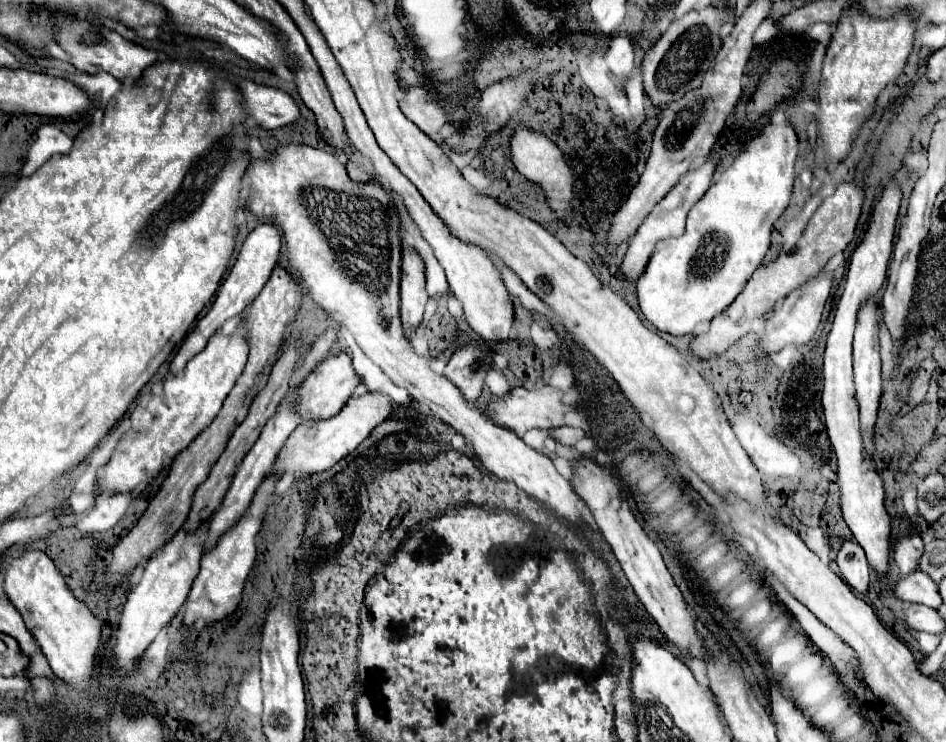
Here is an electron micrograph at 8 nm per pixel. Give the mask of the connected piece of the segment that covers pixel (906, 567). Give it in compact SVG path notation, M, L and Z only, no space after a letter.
M905 533L897 537L893 557L901 569L901 575L909 575L911 571L917 569L921 553L923 553L923 541L917 533Z

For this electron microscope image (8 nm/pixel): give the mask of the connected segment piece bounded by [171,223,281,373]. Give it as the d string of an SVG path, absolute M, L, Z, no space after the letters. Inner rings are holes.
M261 223L257 225L249 237L245 239L241 251L239 251L239 257L237 257L237 263L233 265L231 273L227 275L227 279L223 281L211 309L207 311L205 317L199 319L199 323L195 325L195 329L187 335L187 339L183 341L183 345L179 347L173 363L171 363L171 373L175 373L177 369L183 369L185 367L185 361L189 361L189 357L197 355L201 349L205 349L209 337L231 317L237 317L243 313L243 309L253 301L253 297L257 297L257 293L263 289L263 285L269 281L271 277L271 271L273 267L277 265L277 257L279 257L279 249L281 249L281 235L277 231L275 225L271 223Z

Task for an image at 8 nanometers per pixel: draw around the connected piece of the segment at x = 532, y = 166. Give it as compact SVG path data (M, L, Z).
M517 127L517 131L513 133L511 139L511 153L513 153L513 163L515 167L533 183L539 183L547 195L547 201L551 205L551 209L557 213L557 217L569 217L569 209L571 209L571 199L573 199L573 173L569 169L569 165L563 159L563 153L559 151L559 147L545 137L543 133L531 131L527 127Z

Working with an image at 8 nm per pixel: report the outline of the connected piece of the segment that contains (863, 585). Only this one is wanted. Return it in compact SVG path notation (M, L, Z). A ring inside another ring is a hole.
M845 541L835 561L841 569L841 577L857 593L865 595L869 591L869 563L867 563L865 551L855 541Z

